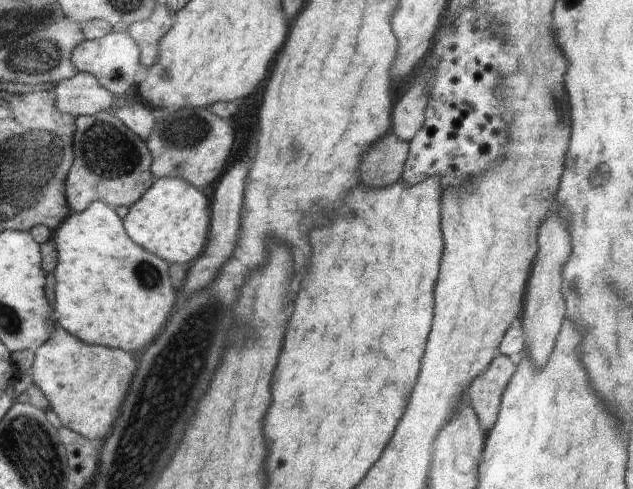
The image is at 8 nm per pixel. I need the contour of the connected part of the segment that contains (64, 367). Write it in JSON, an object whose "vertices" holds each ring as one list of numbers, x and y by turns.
{"vertices":[[62,328,54,332,54,340,50,340,46,348,34,352,32,366,33,384,48,398,62,426,92,442,93,438,106,438,110,432,134,372,136,362,124,350,88,346]]}

